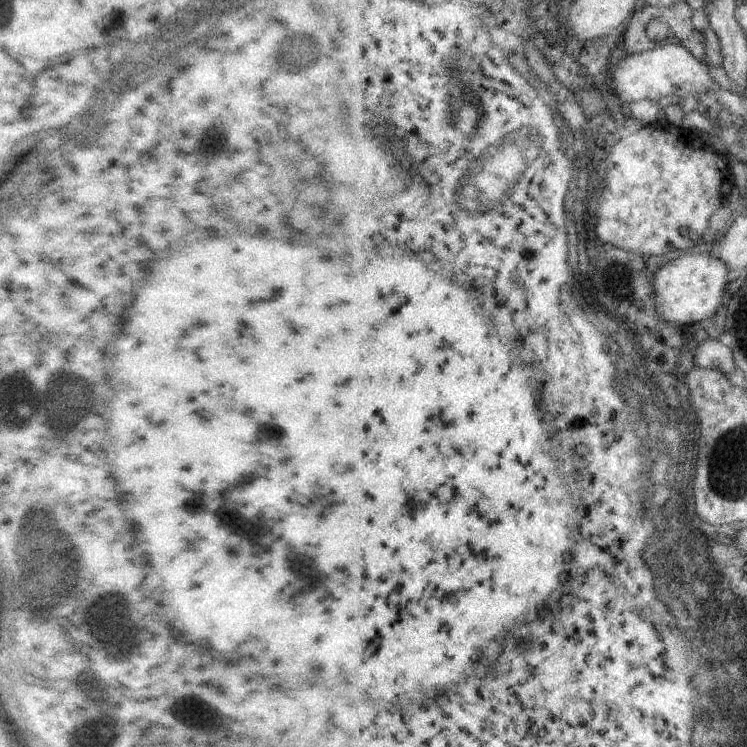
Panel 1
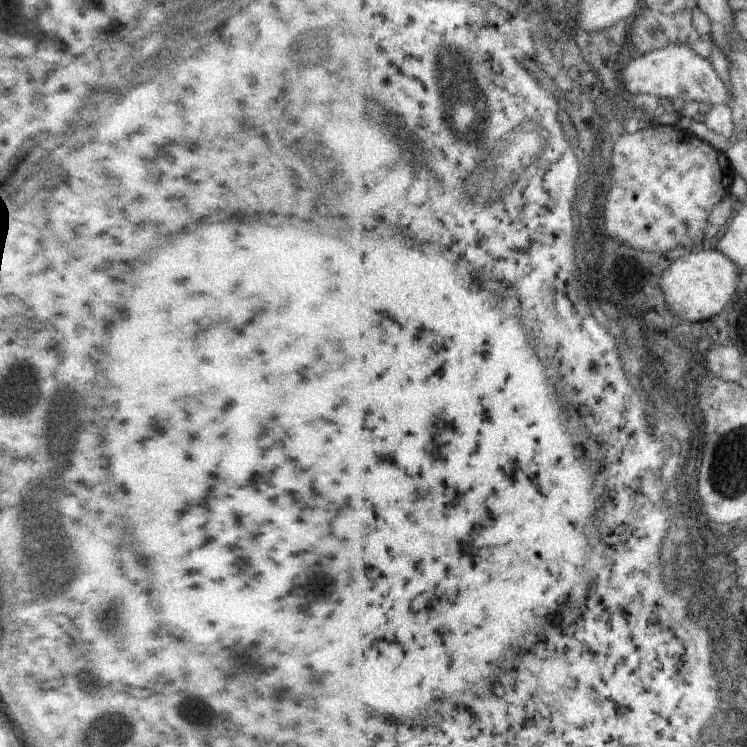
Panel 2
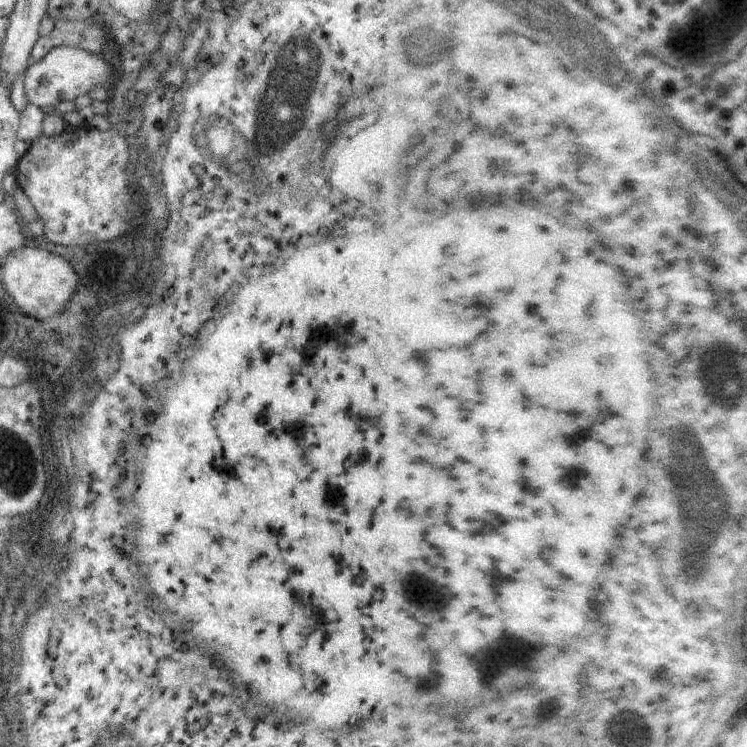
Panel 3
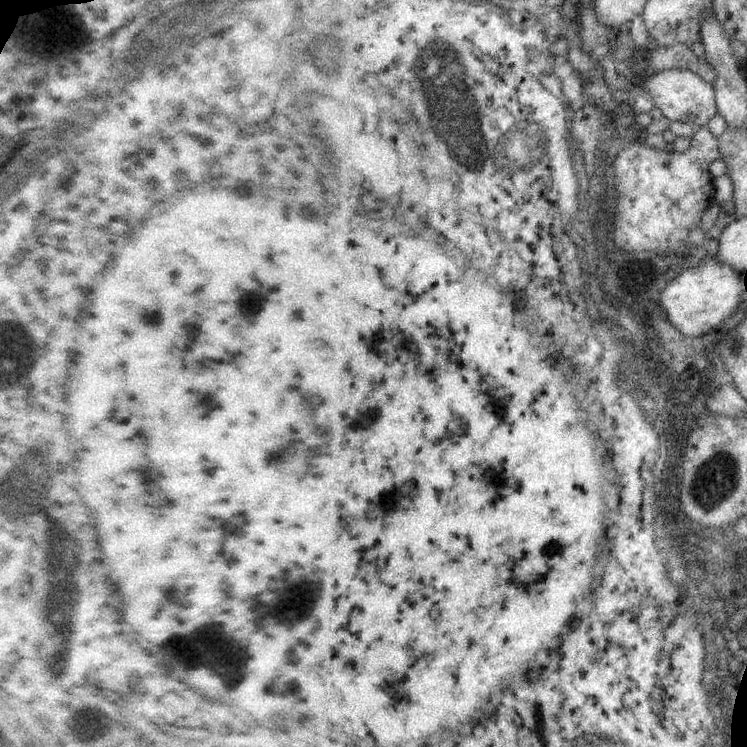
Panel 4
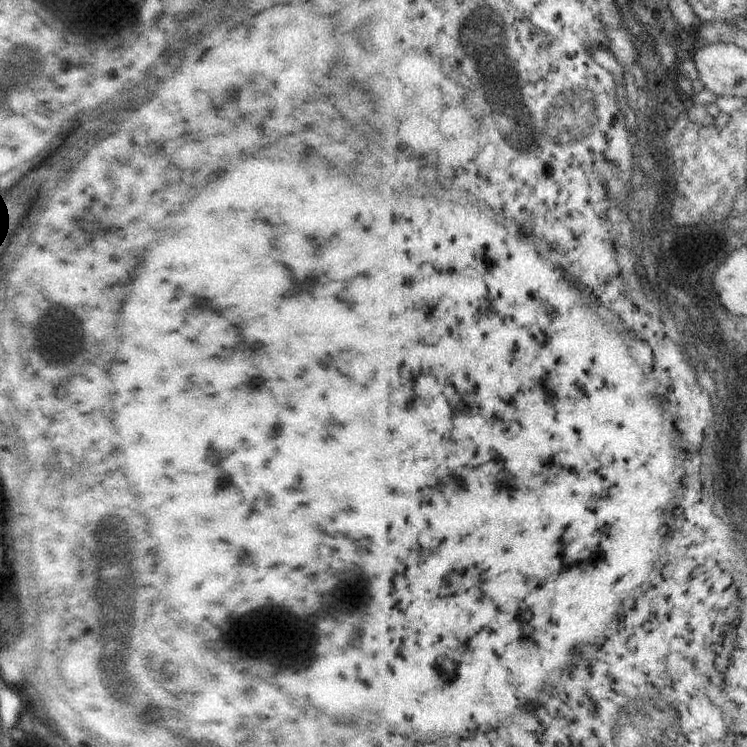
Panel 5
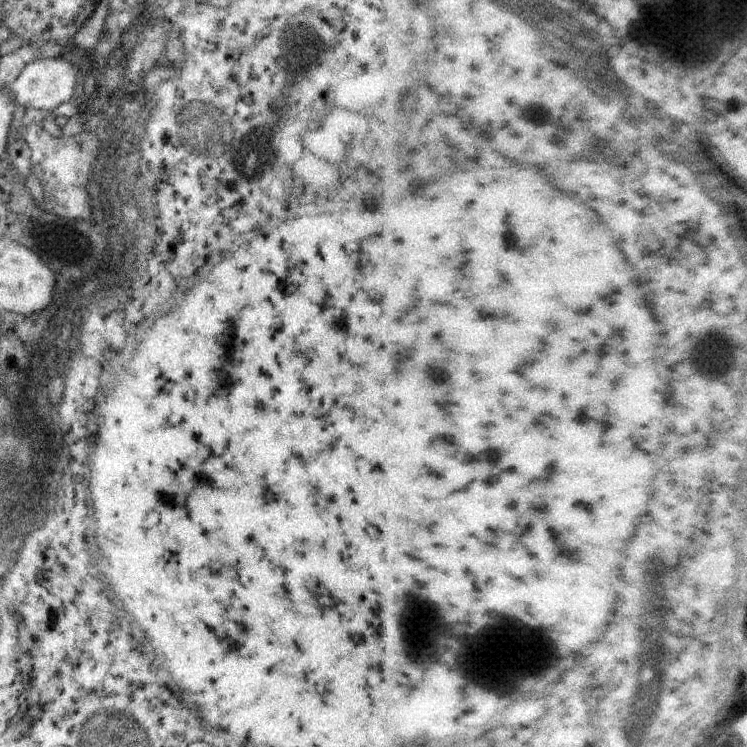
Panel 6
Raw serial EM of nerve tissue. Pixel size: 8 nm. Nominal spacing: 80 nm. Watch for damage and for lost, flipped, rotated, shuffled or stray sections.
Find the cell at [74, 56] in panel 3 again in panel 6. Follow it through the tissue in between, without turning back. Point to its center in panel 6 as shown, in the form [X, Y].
[43, 84]

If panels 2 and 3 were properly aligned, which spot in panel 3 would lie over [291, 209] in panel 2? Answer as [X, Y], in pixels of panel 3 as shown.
[455, 209]

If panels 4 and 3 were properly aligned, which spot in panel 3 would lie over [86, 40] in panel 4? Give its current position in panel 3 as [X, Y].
[653, 46]

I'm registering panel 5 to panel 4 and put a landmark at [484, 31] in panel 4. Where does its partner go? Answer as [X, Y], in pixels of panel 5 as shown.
[528, 1]

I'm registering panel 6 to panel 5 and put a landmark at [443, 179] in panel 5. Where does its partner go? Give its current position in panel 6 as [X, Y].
[334, 199]

